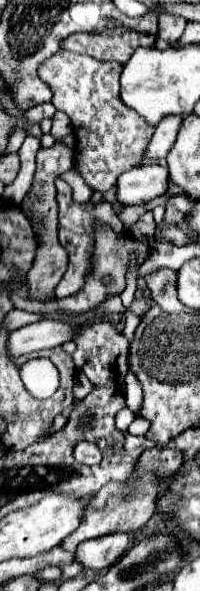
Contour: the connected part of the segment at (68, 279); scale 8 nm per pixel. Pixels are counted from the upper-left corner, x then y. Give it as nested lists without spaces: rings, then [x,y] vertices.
[[[61,178],[55,180],[55,188],[57,188],[57,204],[59,204],[59,242],[69,254],[67,272],[63,274],[61,282],[55,288],[56,297],[62,299],[75,294],[77,290],[81,290],[85,286],[85,278],[91,272],[91,256],[93,256],[93,248],[95,248],[95,224],[109,226],[117,234],[123,234],[123,224],[119,220],[119,214],[113,210],[113,206],[109,202],[101,200],[95,204],[89,200],[85,204],[79,204],[73,200],[71,186],[67,182],[63,182]]]

